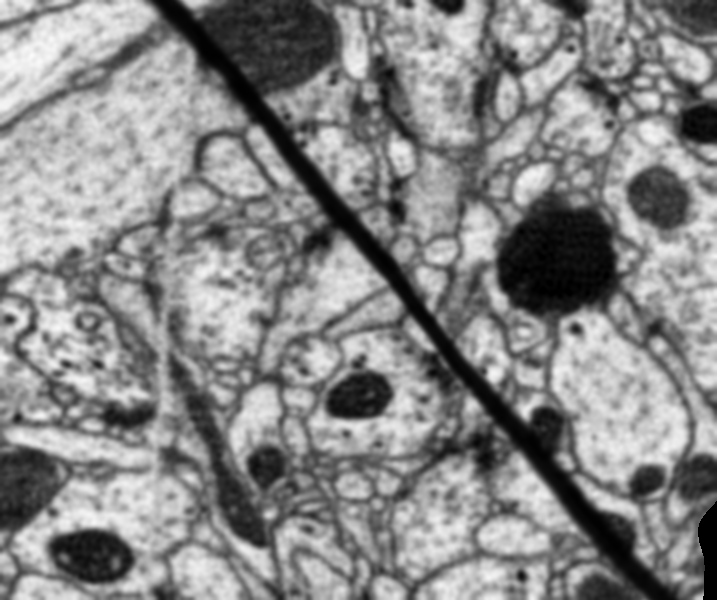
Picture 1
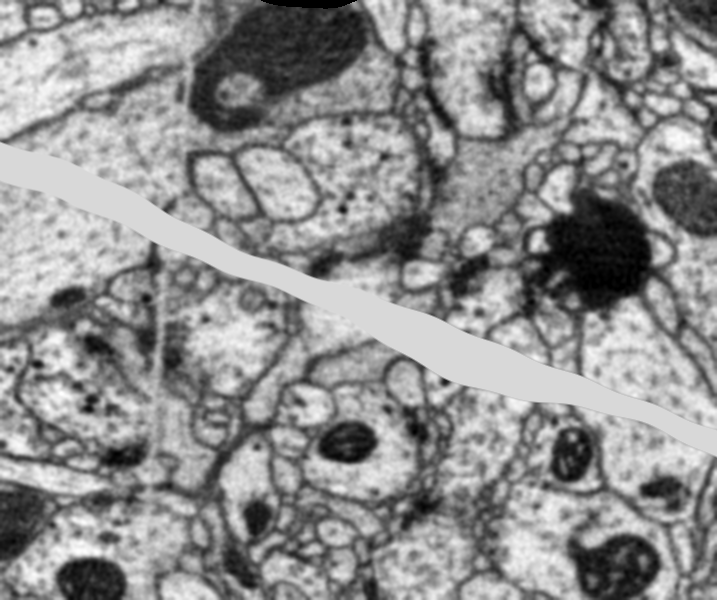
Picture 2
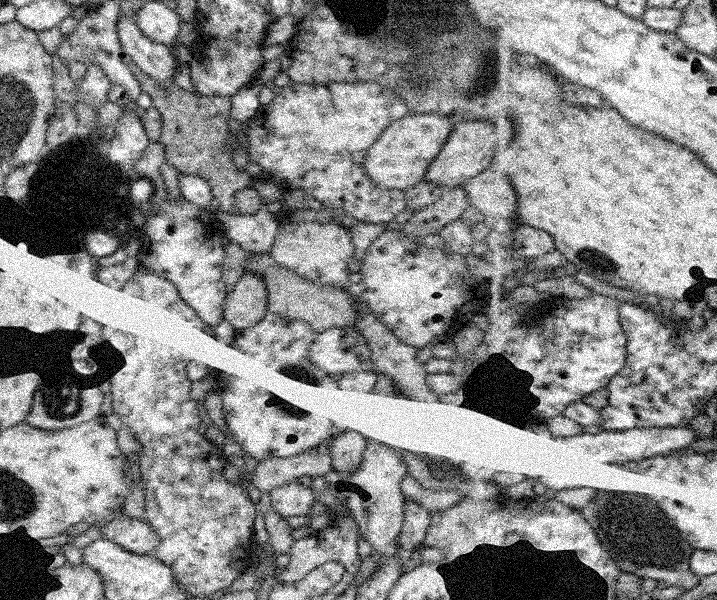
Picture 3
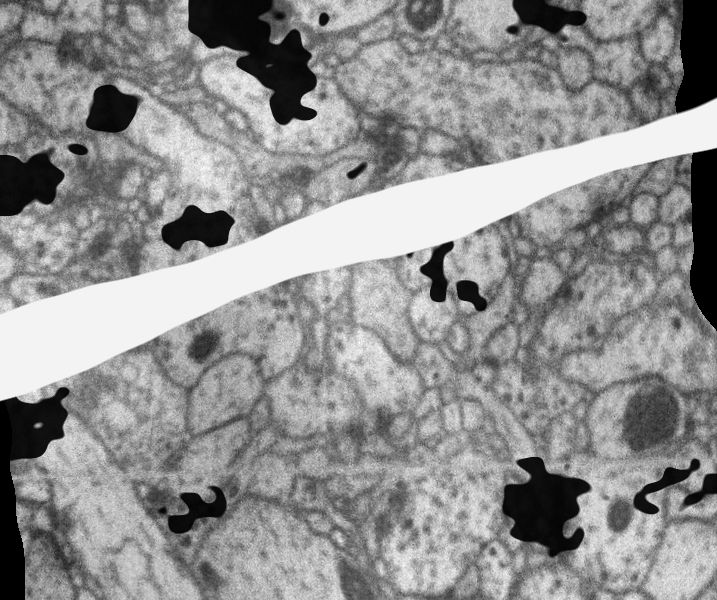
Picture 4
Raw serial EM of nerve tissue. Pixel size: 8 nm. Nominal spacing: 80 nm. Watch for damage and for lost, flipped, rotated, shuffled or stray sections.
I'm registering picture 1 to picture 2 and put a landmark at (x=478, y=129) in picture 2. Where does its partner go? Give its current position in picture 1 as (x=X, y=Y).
(x=441, y=140)

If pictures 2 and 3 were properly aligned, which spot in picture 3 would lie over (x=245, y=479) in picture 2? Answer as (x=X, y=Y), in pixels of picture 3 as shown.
(x=384, y=465)

